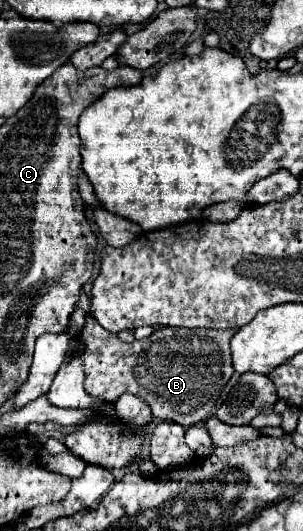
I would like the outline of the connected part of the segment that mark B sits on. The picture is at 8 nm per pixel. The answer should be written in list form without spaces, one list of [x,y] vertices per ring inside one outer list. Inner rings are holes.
[[[87,317],[87,323],[81,331],[81,341],[85,345],[85,353],[83,353],[85,389],[87,393],[107,403],[115,403],[123,393],[133,393],[151,405],[153,417],[159,421],[175,421],[183,427],[203,423],[207,421],[207,417],[215,415],[213,409],[217,409],[219,395],[233,375],[229,341],[235,333],[237,329],[217,331],[217,329],[161,327],[147,339],[125,343],[115,333],[107,333],[107,329],[103,329],[93,317]]]

